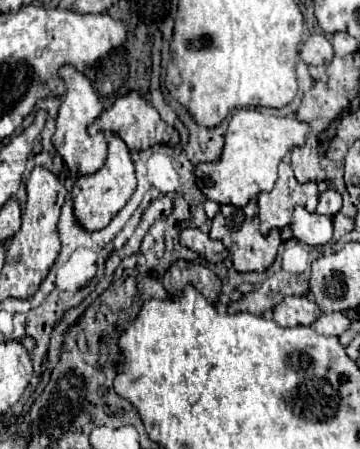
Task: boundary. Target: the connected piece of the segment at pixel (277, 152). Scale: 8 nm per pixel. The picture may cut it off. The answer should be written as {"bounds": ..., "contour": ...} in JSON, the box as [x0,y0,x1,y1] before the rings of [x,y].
{"bounds":[195,108,309,208],"contour":[[[239,108],[229,120],[221,158],[215,162],[197,164],[195,182],[207,200],[243,208],[259,192],[273,188],[279,162],[291,148],[303,146],[307,132],[309,126],[293,116],[269,116],[255,108]]]}

